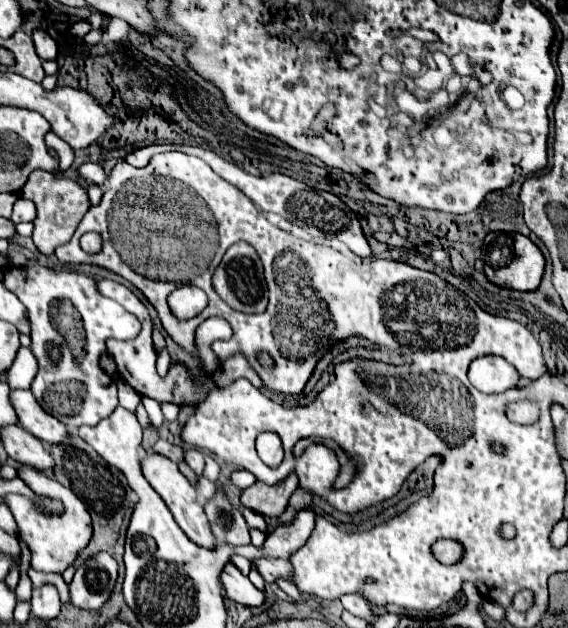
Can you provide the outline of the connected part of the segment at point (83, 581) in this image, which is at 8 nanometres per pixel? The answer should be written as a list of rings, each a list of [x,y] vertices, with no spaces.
[[[99,552],[77,568],[69,584],[71,602],[83,610],[99,610],[111,596],[117,582],[117,562],[111,554]]]

